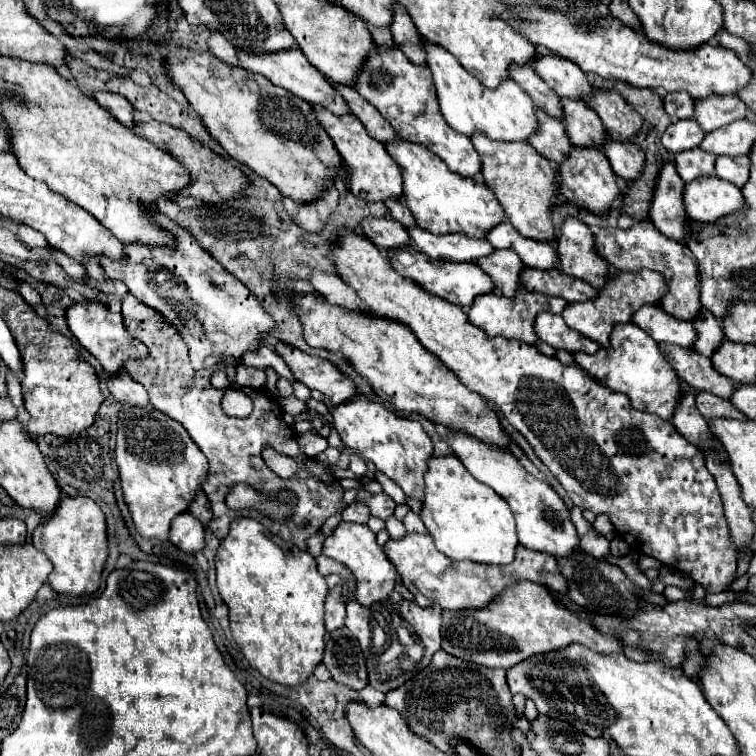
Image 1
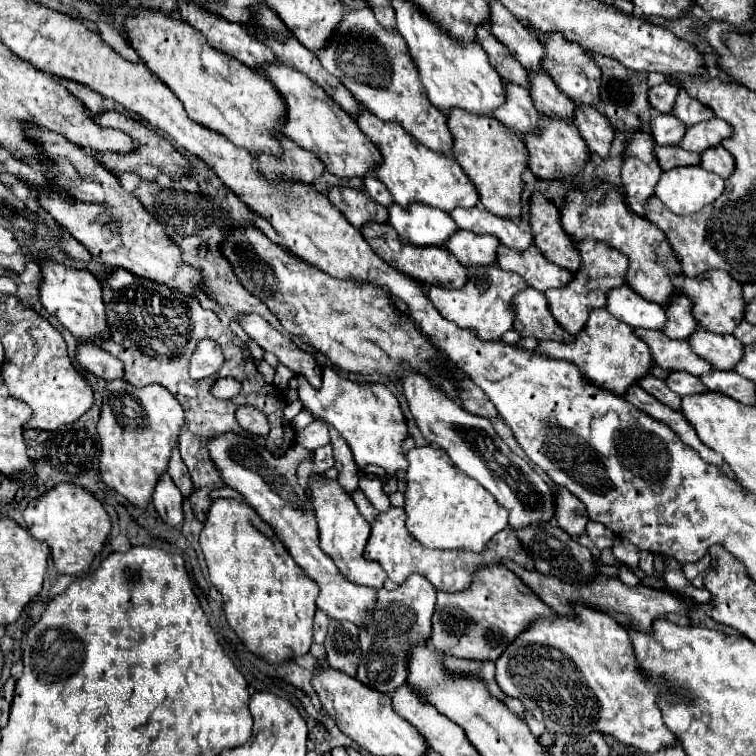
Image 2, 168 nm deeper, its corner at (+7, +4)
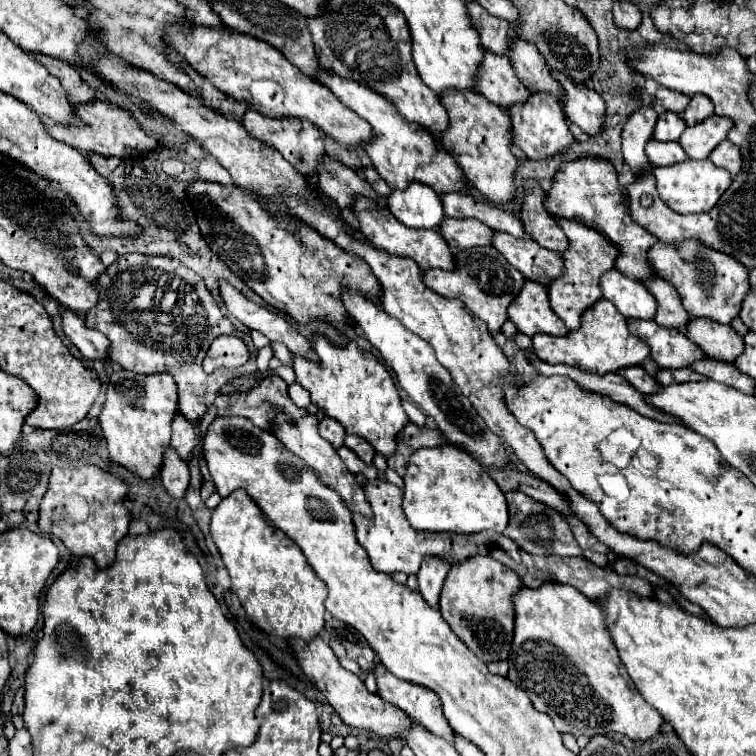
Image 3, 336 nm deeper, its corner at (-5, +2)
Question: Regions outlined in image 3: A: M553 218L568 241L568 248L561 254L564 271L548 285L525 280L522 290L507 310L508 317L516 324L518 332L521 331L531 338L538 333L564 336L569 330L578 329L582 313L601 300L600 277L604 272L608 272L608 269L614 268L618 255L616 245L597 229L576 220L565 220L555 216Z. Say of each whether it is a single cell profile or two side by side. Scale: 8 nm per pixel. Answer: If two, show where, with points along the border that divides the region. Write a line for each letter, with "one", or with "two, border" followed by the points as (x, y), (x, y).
A: two, border (547, 285), (549, 306), (568, 330)

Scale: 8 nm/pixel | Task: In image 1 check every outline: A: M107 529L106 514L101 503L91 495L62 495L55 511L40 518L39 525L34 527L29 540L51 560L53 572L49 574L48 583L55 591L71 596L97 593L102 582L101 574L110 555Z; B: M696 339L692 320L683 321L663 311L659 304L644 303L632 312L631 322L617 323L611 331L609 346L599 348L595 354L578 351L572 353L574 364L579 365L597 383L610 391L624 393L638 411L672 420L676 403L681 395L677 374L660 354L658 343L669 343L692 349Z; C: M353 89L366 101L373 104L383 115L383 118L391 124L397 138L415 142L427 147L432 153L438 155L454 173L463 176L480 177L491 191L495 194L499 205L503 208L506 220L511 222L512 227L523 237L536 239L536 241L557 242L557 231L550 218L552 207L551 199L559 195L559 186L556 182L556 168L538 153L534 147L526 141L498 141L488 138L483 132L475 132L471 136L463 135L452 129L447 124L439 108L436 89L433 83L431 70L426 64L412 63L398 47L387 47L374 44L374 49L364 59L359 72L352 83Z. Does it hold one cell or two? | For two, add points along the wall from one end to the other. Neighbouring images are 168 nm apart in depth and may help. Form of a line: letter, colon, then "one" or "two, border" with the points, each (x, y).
A: one
B: two, border (631, 322), (642, 328), (657, 344)
C: two, border (470, 136), (472, 147), (480, 159), (479, 176)

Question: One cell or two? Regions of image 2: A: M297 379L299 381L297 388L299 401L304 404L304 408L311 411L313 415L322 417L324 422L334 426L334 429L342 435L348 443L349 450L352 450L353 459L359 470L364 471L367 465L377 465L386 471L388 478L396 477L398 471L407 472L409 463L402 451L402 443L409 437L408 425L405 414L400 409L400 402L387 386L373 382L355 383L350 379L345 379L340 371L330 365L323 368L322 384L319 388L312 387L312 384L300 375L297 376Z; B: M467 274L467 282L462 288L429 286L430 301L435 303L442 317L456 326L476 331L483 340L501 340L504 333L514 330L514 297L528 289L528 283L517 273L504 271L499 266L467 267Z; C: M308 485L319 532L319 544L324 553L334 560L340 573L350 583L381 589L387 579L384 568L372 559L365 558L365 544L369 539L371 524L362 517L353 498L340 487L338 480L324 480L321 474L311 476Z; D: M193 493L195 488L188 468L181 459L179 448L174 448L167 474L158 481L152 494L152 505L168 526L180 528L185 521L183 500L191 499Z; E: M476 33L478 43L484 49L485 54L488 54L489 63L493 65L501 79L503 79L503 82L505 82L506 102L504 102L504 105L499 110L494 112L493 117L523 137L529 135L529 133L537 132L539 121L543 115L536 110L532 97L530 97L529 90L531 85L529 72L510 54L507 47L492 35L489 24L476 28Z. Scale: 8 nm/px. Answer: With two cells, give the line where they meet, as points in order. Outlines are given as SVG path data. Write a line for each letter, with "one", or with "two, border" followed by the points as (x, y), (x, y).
A: one
B: one
C: one
D: two, border (166, 474), (171, 478), (183, 499)
E: two, border (505, 82), (523, 85), (528, 90)

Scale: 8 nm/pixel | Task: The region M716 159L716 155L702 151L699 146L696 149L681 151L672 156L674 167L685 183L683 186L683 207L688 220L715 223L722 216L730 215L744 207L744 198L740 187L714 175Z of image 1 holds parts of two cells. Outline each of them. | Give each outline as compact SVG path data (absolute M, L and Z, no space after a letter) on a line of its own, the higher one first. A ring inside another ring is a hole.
M697 146L696 149L681 151L672 156L672 162L684 183L697 177L714 174L717 156L708 154Z
M712 174L685 183L683 207L688 220L715 223L744 207L744 198L740 187Z

